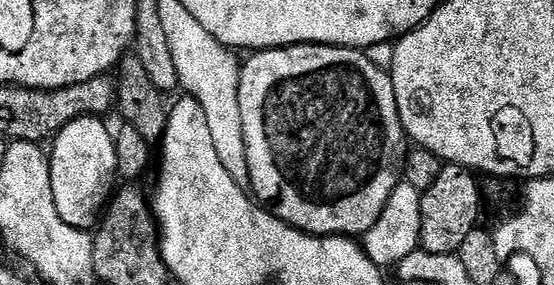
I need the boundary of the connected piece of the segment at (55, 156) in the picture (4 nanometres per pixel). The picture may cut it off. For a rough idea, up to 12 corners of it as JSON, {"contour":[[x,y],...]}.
{"contour":[[79,117],[50,149],[62,221],[93,230],[120,169],[106,121]]}

